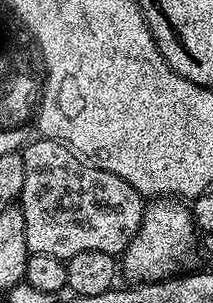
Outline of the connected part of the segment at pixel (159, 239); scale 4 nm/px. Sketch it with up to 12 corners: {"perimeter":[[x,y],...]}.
{"perimeter":[[149,200],[122,254],[123,280],[195,270],[196,220],[183,200]]}

